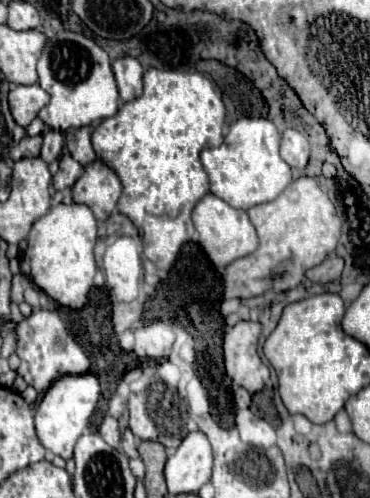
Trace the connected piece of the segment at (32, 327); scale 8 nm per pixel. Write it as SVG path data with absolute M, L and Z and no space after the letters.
M33 310L33 314L17 324L17 352L21 366L17 374L33 386L39 394L45 394L49 386L61 376L75 376L89 372L89 358L83 348L69 336L63 320L55 310Z

